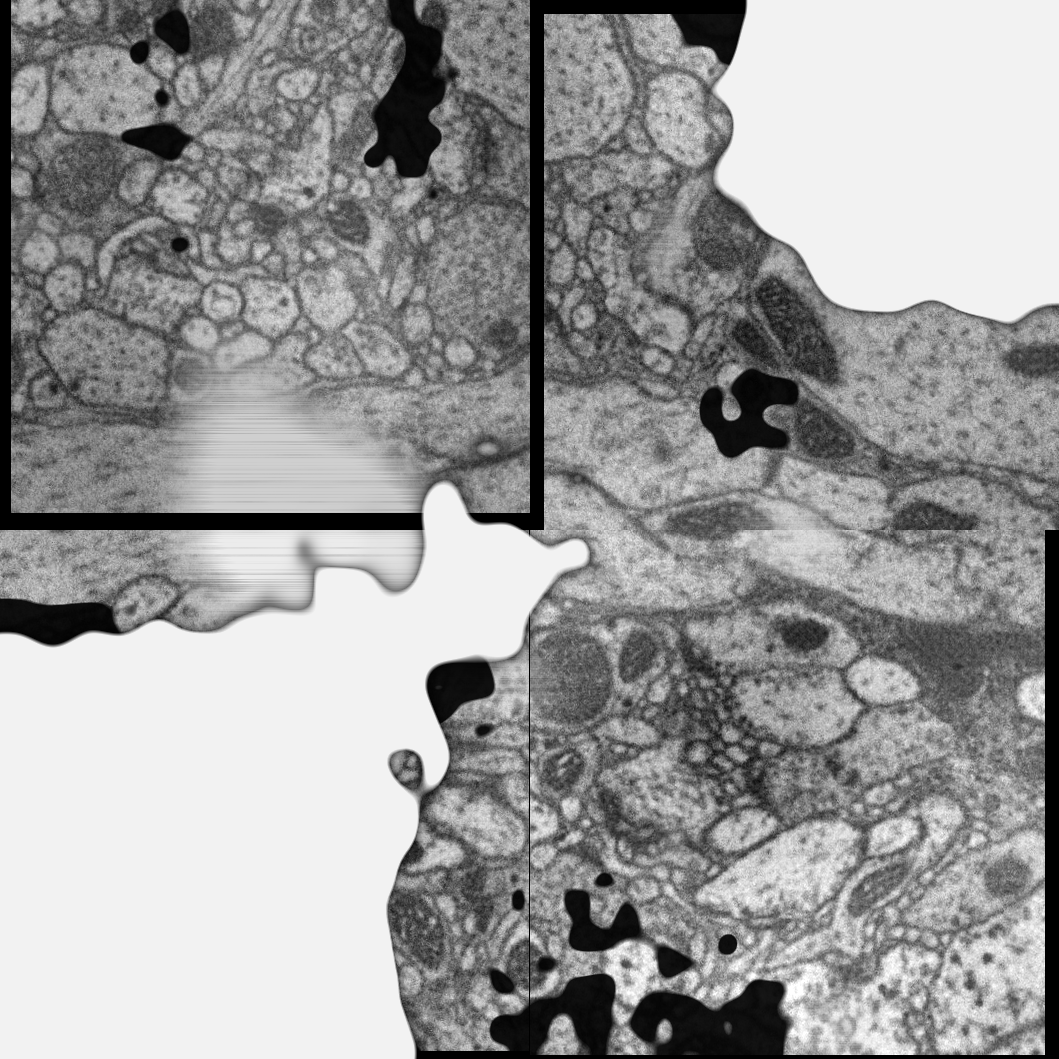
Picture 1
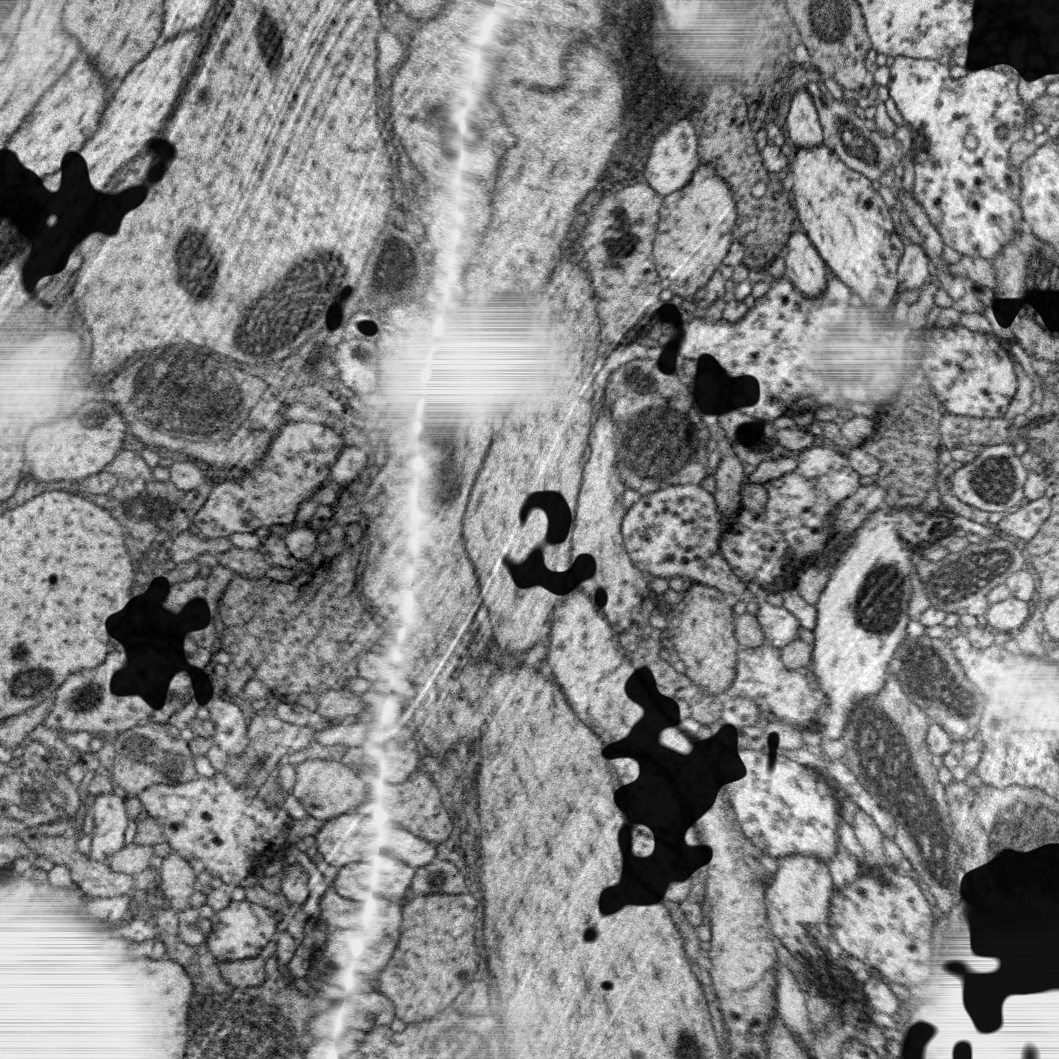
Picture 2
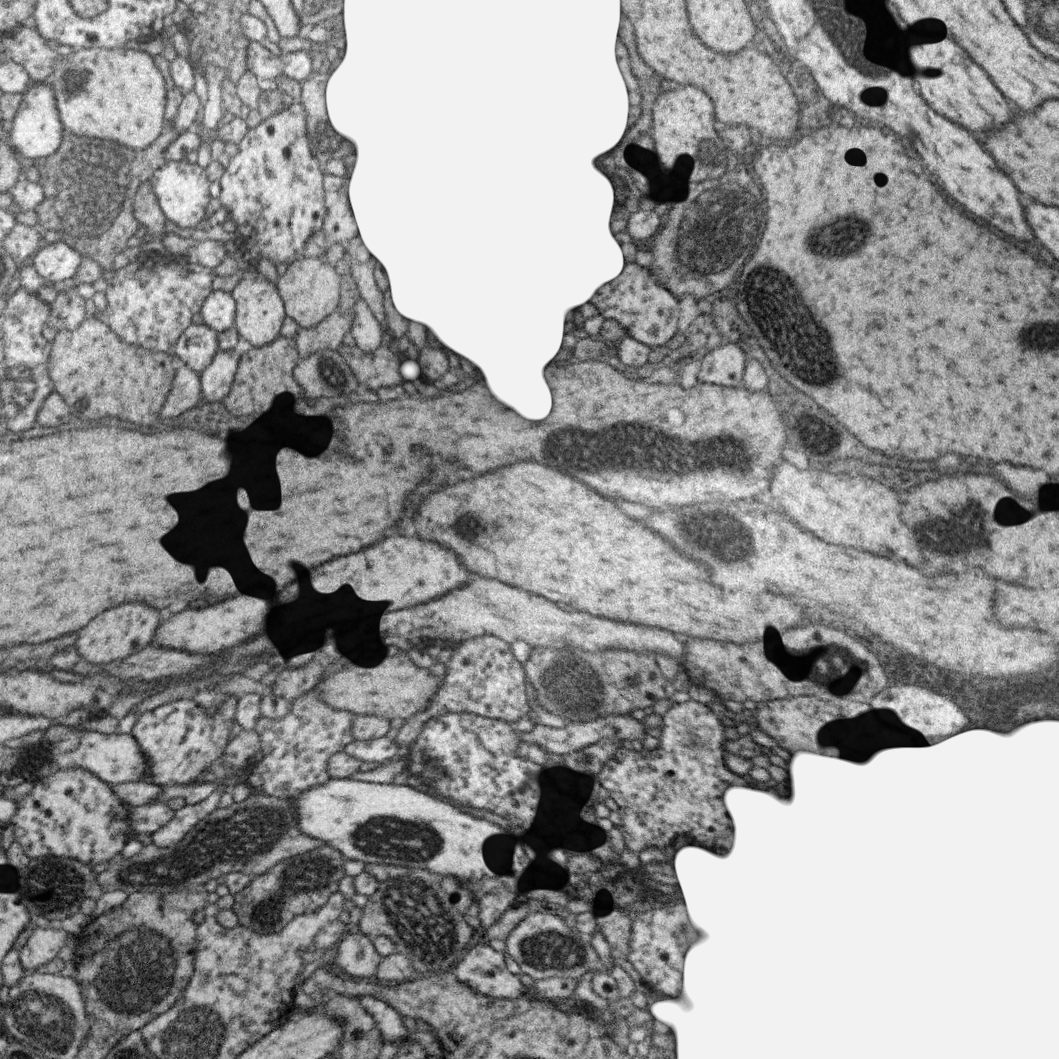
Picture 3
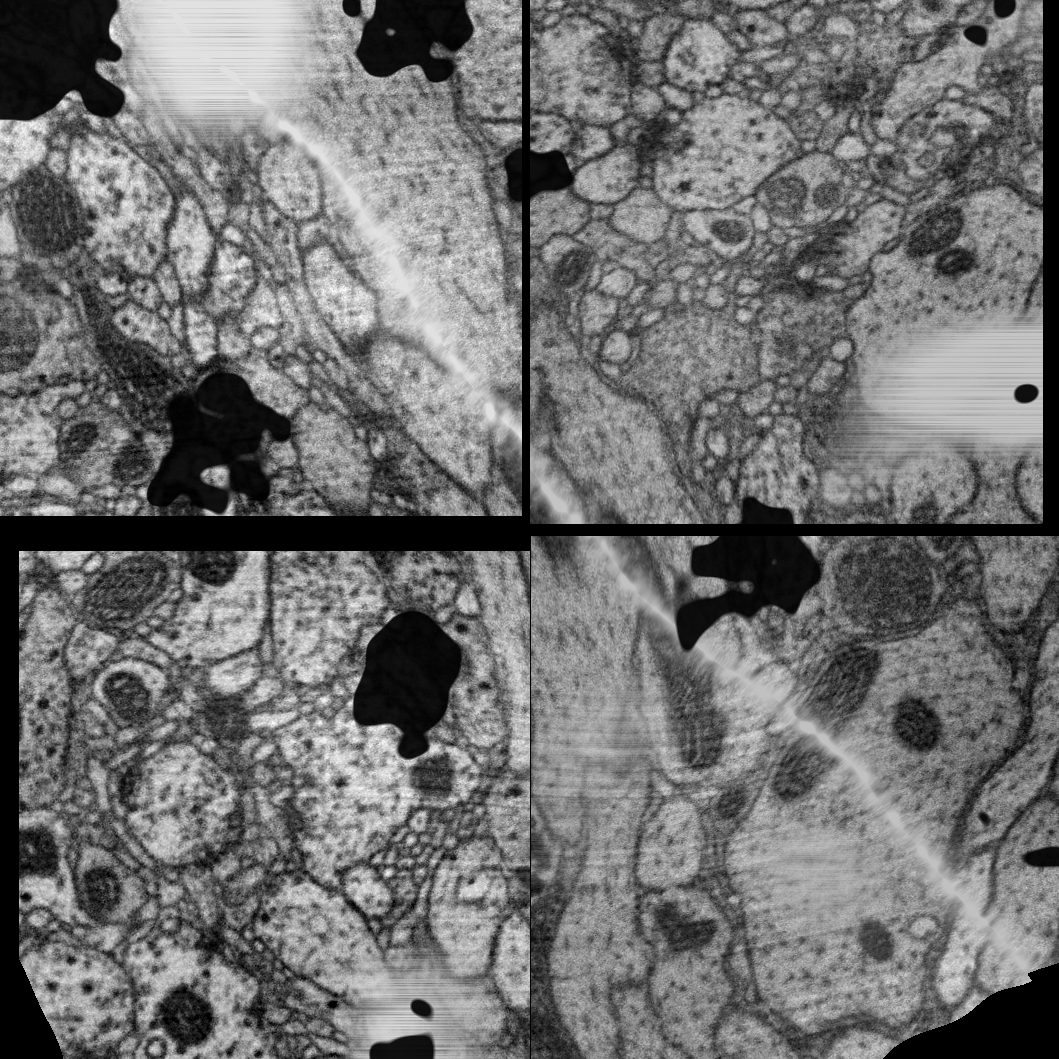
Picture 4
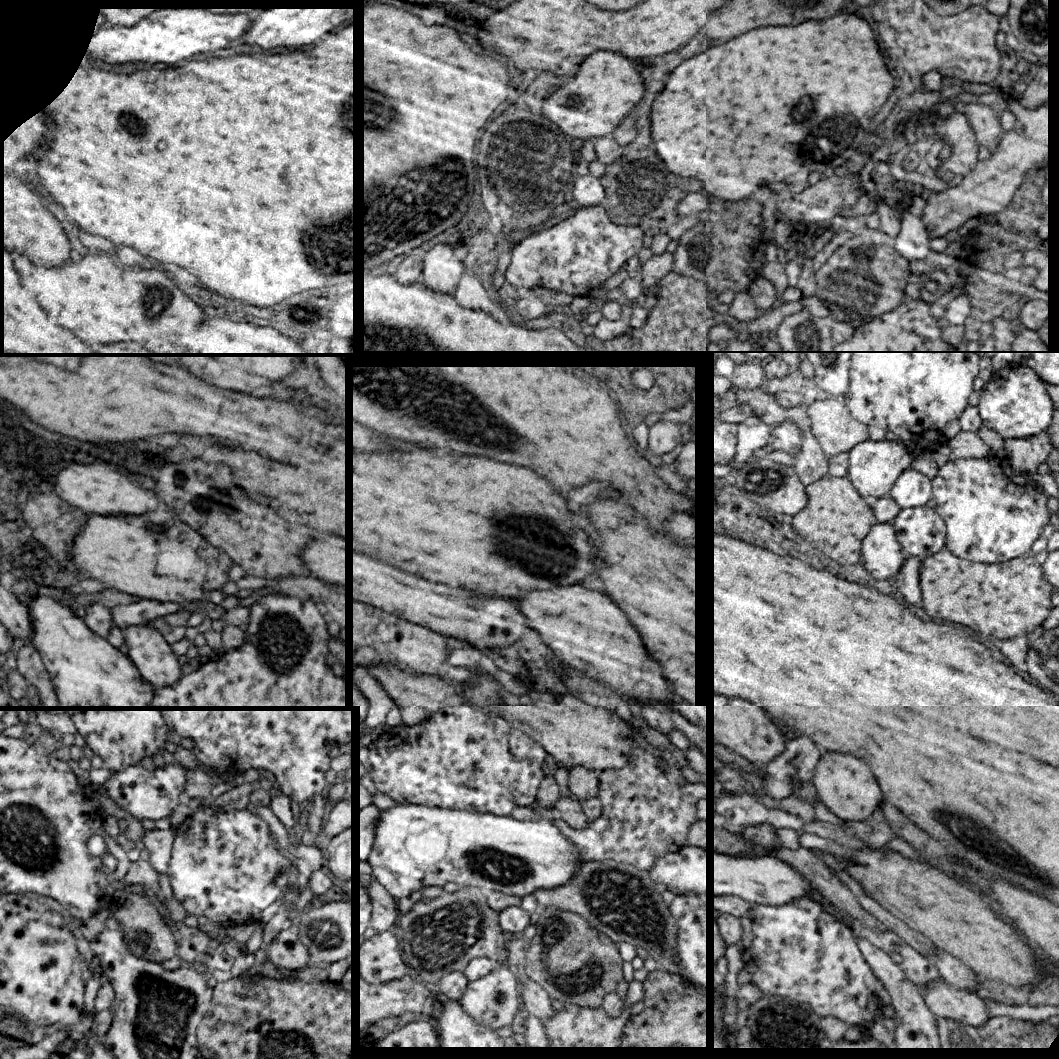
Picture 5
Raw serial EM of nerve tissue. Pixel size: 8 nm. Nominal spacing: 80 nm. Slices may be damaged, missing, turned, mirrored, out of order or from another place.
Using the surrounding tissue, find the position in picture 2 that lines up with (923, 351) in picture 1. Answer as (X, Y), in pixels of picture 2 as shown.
(280, 174)

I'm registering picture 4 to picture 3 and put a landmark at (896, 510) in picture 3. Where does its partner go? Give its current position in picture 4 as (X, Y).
(680, 875)

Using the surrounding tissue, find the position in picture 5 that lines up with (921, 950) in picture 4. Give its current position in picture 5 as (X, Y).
(127, 83)

